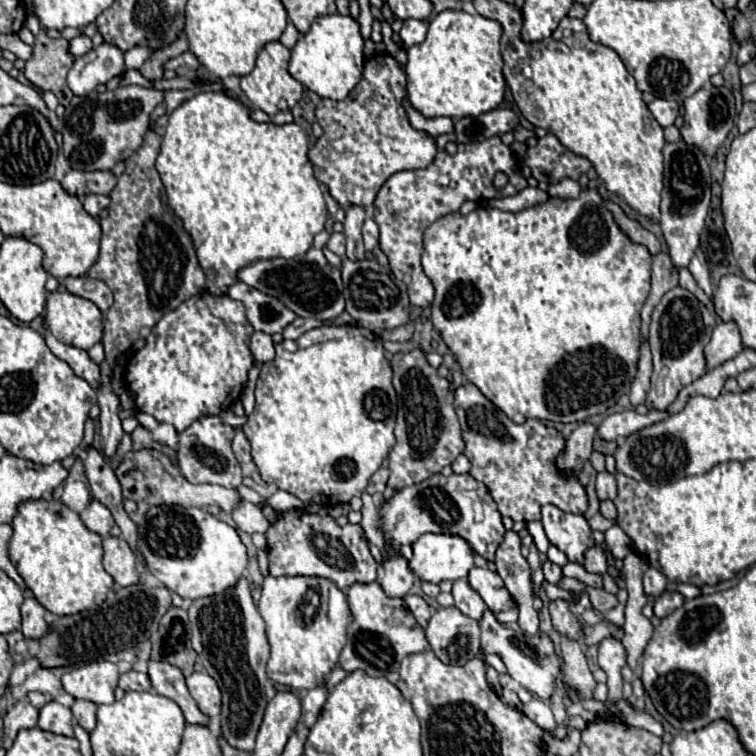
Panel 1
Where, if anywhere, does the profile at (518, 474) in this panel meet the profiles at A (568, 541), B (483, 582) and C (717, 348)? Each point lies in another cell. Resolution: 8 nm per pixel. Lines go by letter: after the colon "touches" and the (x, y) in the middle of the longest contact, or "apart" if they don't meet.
A: touches (559, 509)
B: apart
C: apart

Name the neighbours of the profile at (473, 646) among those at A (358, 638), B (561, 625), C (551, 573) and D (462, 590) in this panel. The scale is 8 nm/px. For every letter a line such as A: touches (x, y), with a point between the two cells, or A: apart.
A: touches (426, 639)
B: apart
C: apart
D: touches (464, 613)

